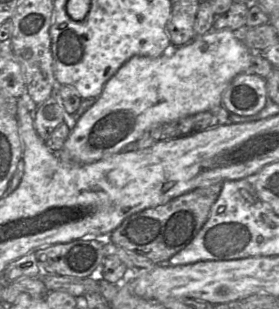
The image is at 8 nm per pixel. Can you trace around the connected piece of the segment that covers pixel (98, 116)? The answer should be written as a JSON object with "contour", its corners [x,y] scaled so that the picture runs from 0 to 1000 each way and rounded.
{"contour":[[[760,97],[631,155],[606,181],[470,184],[376,269],[341,333],[276,385],[208,498],[269,528],[330,528],[434,492],[459,466],[487,460],[552,401],[616,398],[796,340],[806,288],[846,243],[889,227],[903,181],[907,168],[864,133],[849,107],[824,97]]]}

